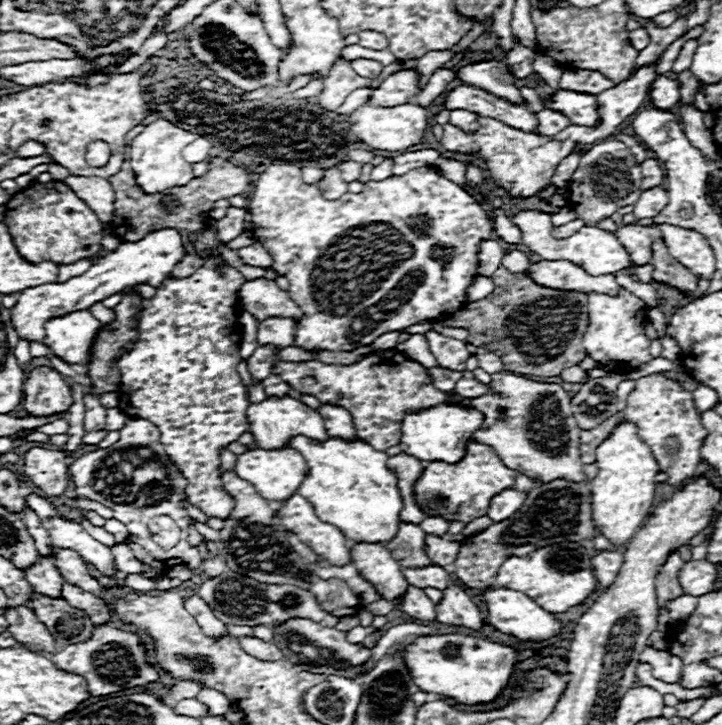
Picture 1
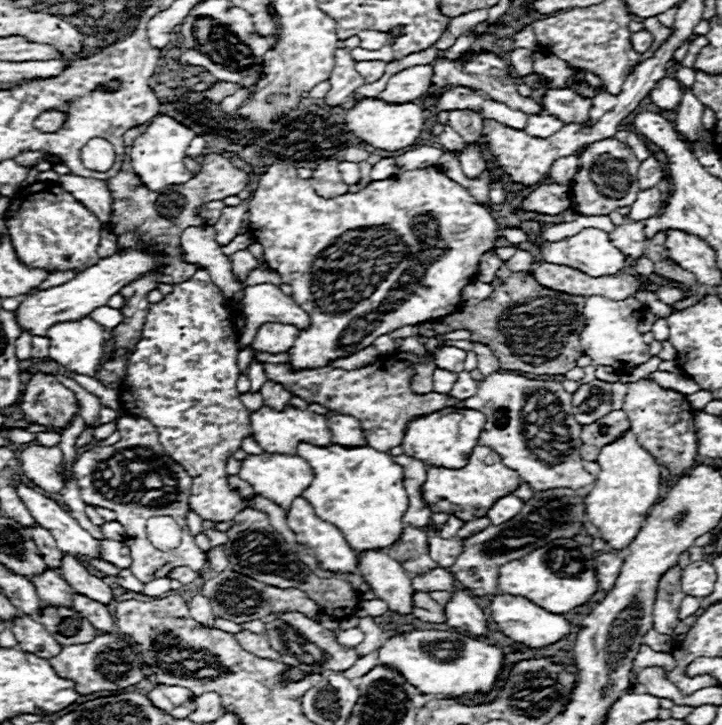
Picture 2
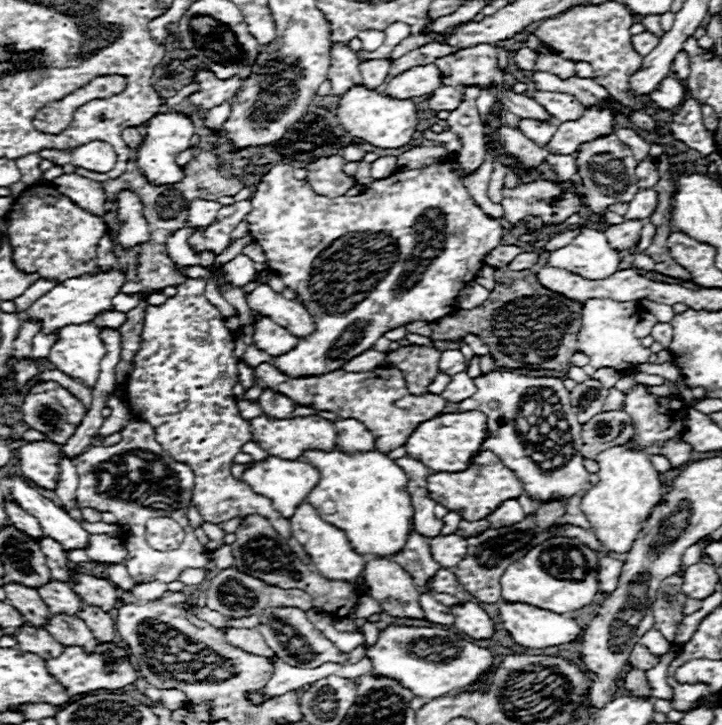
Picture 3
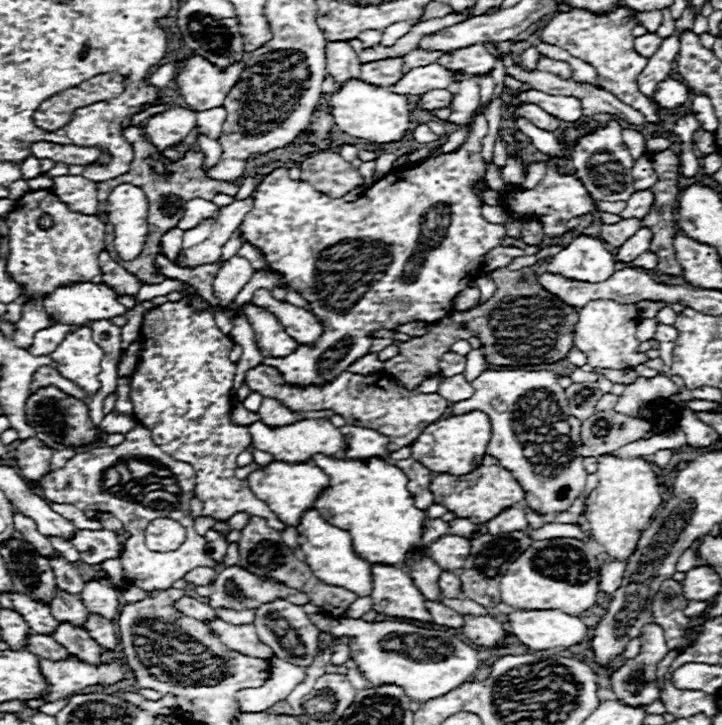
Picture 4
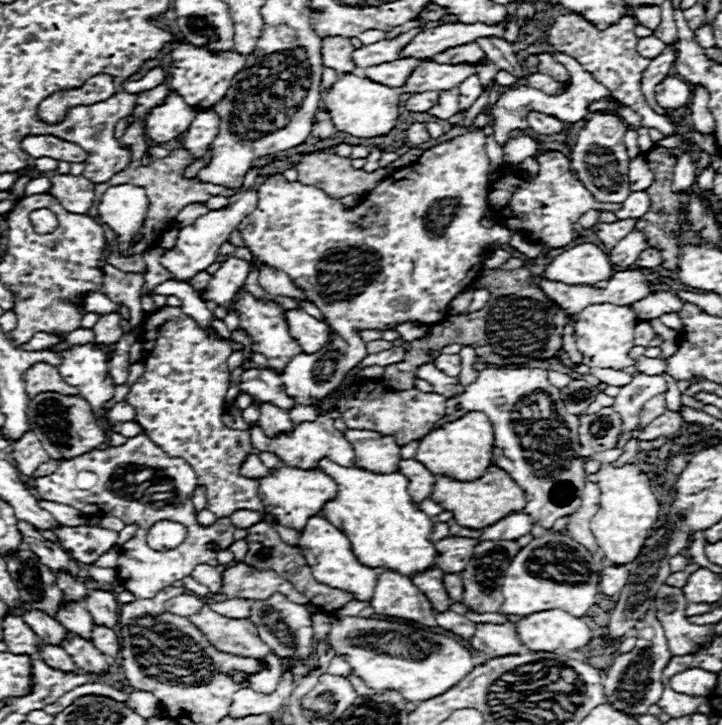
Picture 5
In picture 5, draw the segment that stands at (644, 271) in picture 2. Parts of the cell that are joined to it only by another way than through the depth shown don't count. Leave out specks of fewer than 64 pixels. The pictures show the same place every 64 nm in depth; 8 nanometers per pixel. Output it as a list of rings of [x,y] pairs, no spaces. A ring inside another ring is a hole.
[[[652,248],[644,250],[644,252],[640,254],[640,258],[634,262],[636,268],[656,268],[656,266],[660,266],[660,264],[662,264],[662,258],[660,258],[658,250],[652,250]]]

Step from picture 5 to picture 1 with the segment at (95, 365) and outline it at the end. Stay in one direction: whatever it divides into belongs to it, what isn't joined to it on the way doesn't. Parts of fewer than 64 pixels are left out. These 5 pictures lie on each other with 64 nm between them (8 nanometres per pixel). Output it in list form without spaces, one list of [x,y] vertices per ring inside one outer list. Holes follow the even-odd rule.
[[[78,310],[46,322],[46,346],[70,364],[88,366],[88,350],[100,328],[90,310]]]

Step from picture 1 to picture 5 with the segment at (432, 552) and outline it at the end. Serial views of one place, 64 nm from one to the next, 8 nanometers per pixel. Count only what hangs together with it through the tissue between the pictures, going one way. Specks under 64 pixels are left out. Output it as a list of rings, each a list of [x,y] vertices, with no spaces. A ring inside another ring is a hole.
[[[448,536],[438,540],[436,544],[438,550],[438,562],[436,566],[442,572],[448,574],[458,574],[466,568],[468,560],[472,558],[472,550],[476,546],[474,538],[460,538],[460,536]]]

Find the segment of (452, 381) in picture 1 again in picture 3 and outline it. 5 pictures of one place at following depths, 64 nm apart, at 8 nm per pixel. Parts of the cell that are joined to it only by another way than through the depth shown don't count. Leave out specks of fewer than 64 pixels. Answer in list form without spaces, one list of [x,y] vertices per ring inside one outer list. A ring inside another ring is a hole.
[[[438,372],[436,374],[436,378],[432,380],[432,384],[428,386],[428,390],[432,392],[432,394],[442,394],[442,390],[446,390],[446,386],[450,384],[450,376],[448,374],[442,374],[442,372]]]

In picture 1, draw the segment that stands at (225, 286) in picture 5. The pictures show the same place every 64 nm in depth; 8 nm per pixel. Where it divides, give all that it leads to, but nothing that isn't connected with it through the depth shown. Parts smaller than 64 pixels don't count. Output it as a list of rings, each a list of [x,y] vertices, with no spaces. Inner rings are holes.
[[[254,242],[252,246],[246,246],[246,248],[238,250],[238,254],[250,266],[272,268],[272,254],[262,246],[262,242]]]

